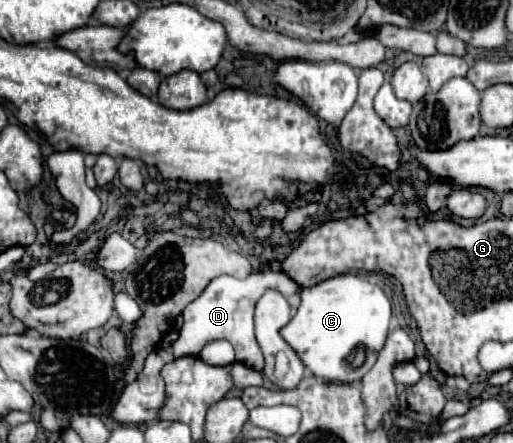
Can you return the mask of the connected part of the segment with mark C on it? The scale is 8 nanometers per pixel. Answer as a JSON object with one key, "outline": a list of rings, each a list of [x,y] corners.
{"outline":[[[349,273],[337,275],[301,291],[297,315],[281,329],[281,337],[293,347],[313,375],[333,383],[349,383],[361,379],[377,361],[377,353],[383,349],[389,333],[391,313],[391,301],[379,285]]]}

